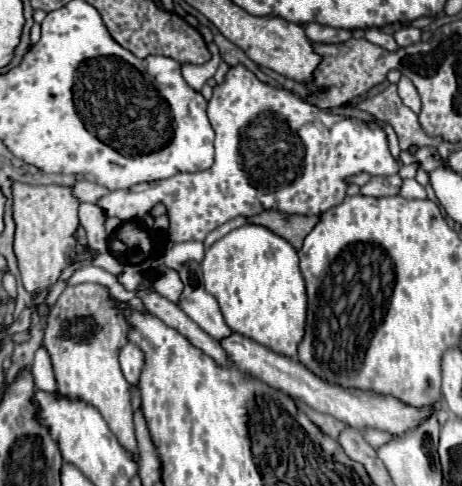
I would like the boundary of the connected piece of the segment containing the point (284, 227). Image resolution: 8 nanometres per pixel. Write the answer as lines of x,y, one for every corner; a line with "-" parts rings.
267,210
267,212
247,218
247,222
273,230
277,236
285,238
293,248
299,250
303,244
303,238
317,224
317,216
297,216
297,214
283,214
277,210

